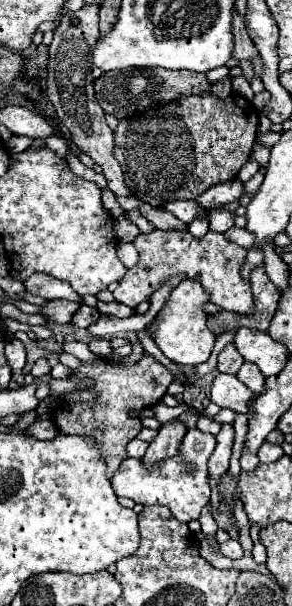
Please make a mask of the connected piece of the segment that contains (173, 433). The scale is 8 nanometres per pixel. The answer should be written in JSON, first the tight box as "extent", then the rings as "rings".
{"extent":[143,418,189,468],"rings":[[[173,418],[169,422],[161,424],[157,436],[153,438],[153,442],[147,448],[147,454],[143,456],[143,462],[147,464],[147,468],[153,462],[159,462],[159,460],[163,460],[167,456],[175,456],[177,450],[179,450],[179,444],[183,440],[183,436],[187,434],[187,430],[189,428],[179,418]]]}

